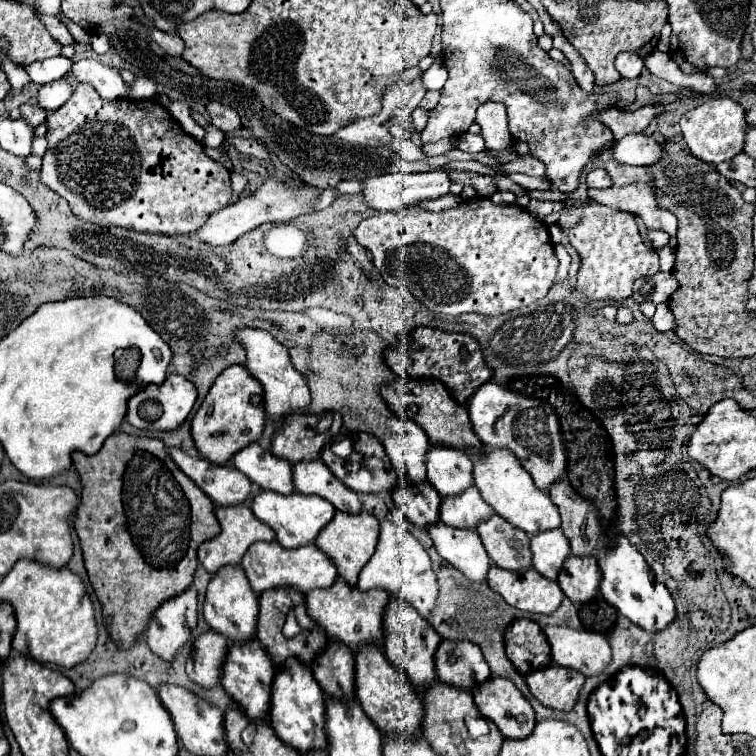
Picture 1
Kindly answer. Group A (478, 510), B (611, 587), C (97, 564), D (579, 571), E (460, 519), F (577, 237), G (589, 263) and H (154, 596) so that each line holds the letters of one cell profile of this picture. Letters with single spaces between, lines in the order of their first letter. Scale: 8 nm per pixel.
A E
B
C H
D
F G

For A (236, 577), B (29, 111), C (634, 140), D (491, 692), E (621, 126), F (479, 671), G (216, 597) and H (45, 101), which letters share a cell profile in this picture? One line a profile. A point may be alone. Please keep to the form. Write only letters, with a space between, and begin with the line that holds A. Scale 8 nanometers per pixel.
A G
B
C
D
E
F
H

